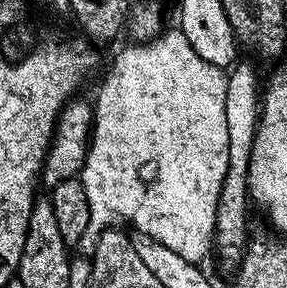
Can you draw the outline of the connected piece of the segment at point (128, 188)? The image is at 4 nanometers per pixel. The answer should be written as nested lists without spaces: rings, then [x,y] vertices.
[[[181,30],[163,31],[147,43],[128,44],[115,54],[98,97],[92,100],[93,132],[80,173],[84,194],[88,194],[90,219],[99,220],[102,226],[127,220],[144,235],[159,240],[167,253],[175,252],[201,265],[216,244],[216,210],[232,159],[230,120],[226,117],[227,73],[204,62]]]

